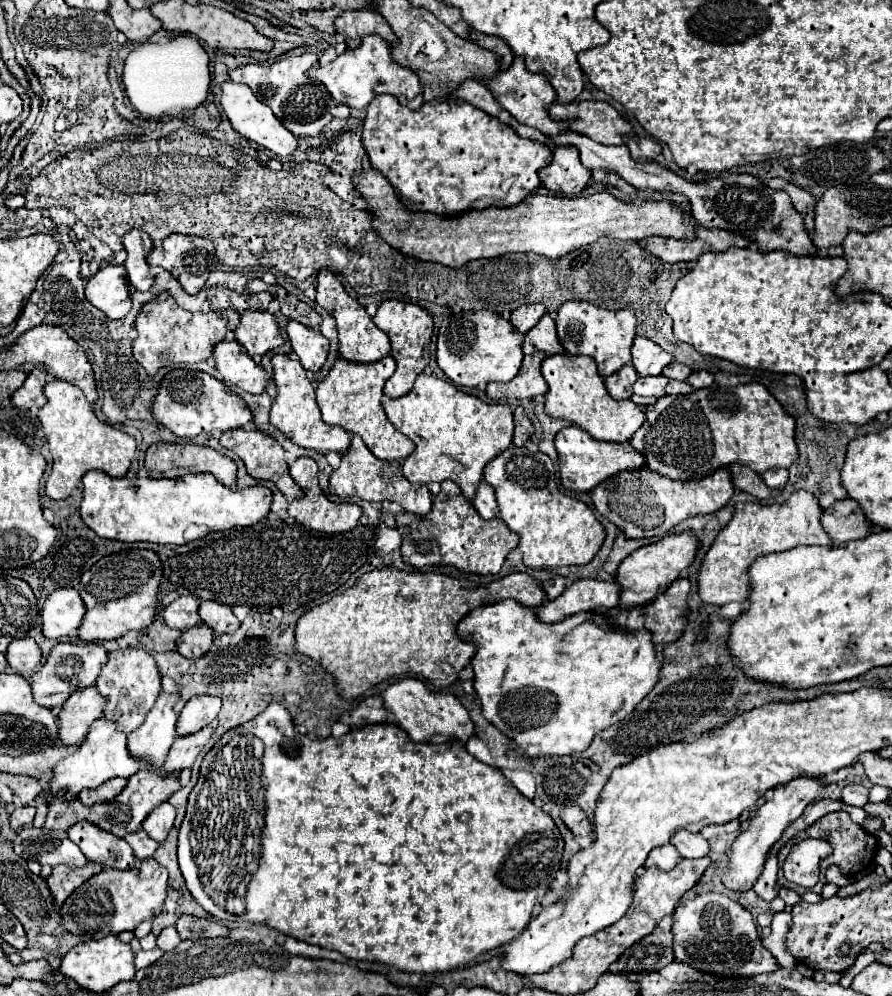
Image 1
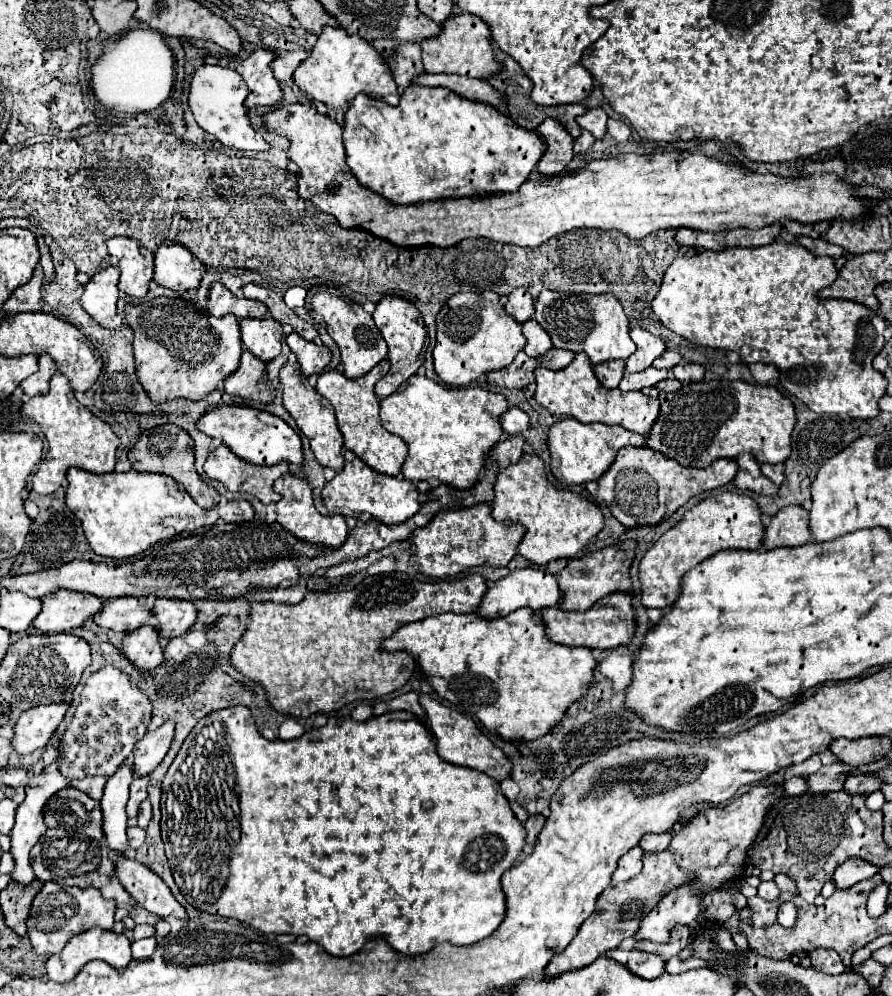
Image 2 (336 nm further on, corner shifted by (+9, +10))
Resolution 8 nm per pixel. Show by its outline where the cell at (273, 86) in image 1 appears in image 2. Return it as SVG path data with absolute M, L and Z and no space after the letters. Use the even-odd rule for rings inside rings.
M254 50L244 60L230 60L230 58L214 58L206 56L206 64L220 64L234 68L246 82L250 94L246 98L246 108L254 106L272 106L282 100L282 90L278 80L272 74L270 62L274 60L274 54L270 50Z

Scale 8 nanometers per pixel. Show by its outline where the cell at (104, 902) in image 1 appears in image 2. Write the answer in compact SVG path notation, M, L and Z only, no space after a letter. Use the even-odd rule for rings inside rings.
M44 882L36 898L32 900L30 916L26 922L32 952L40 956L42 954L52 956L58 954L74 934L80 934L94 926L102 930L110 930L114 924L114 910L116 904L100 898L100 890L92 890L92 888L80 890L72 886L60 886L56 882Z

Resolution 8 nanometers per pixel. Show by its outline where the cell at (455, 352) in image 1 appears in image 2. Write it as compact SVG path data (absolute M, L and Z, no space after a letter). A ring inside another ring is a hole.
M458 292L438 312L438 342L434 346L434 368L442 382L450 386L466 386L480 374L508 366L526 346L522 326L506 314L496 292Z

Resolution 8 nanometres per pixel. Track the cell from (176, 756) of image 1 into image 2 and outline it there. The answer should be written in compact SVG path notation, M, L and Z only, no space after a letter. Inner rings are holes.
M136 778L136 780L132 782L132 786L130 786L130 798L128 798L128 806L126 806L128 818L136 818L140 802L148 798L146 788L148 788L148 778Z

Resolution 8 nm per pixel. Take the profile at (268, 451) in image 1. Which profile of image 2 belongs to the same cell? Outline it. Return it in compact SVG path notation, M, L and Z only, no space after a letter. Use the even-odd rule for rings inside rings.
M222 444L210 452L204 472L210 480L218 480L230 492L252 494L262 504L270 504L280 500L280 494L272 490L272 484L276 478L288 474L288 464L280 462L276 466L252 466L250 462L236 458L236 454Z

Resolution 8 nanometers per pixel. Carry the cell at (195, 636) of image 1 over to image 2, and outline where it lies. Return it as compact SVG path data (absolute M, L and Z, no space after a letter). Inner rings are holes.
M142 626L124 636L120 652L140 670L152 670L164 660L160 638L156 638L156 628Z

